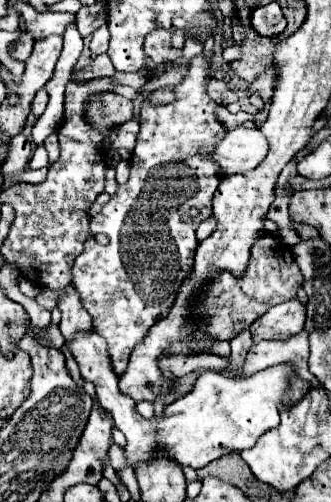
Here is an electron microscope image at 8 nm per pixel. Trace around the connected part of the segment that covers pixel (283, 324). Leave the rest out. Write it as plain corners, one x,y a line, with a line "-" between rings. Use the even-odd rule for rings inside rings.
297,297
271,307
265,317
259,317
251,325
253,341
259,339
289,339
303,331
305,325
305,303

